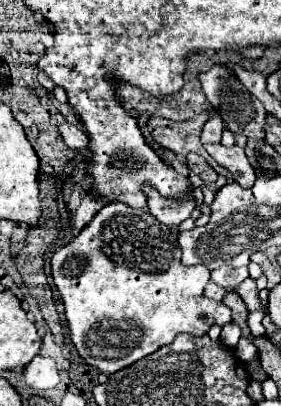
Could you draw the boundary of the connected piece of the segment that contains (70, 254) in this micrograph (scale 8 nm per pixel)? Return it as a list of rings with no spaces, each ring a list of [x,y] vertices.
[[[119,202],[105,204],[77,238],[53,254],[51,272],[65,306],[71,342],[89,366],[105,374],[115,374],[153,354],[161,346],[171,344],[181,332],[203,336],[213,324],[225,326],[231,322],[231,310],[223,302],[209,300],[203,294],[209,270],[205,266],[183,266],[181,250],[171,230],[149,212]]]

